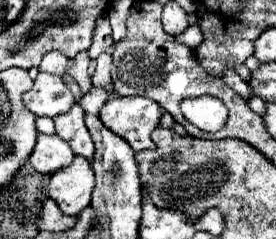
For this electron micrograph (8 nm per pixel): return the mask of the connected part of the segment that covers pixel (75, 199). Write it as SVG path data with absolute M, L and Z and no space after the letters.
M74 156L72 164L56 170L50 178L48 192L66 214L78 214L90 206L94 190L94 172L86 158Z

